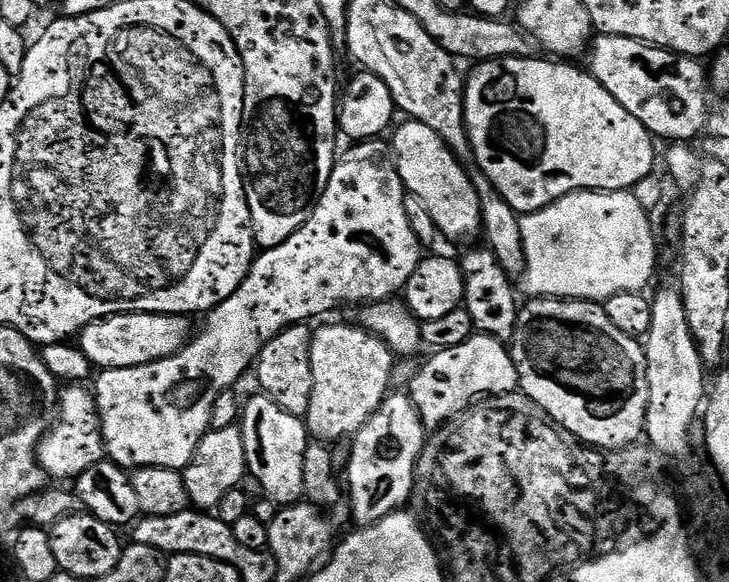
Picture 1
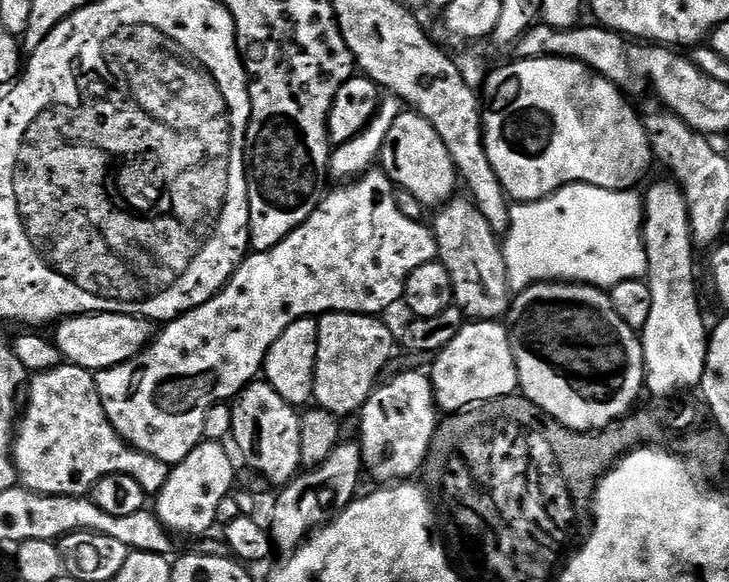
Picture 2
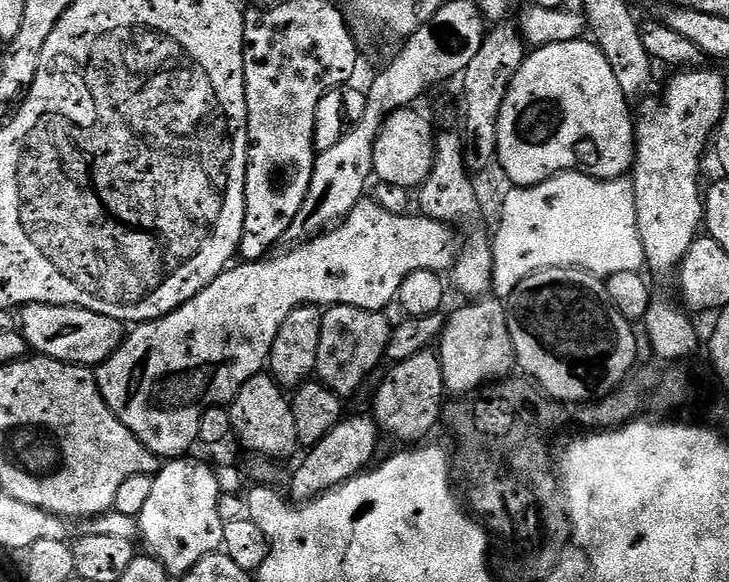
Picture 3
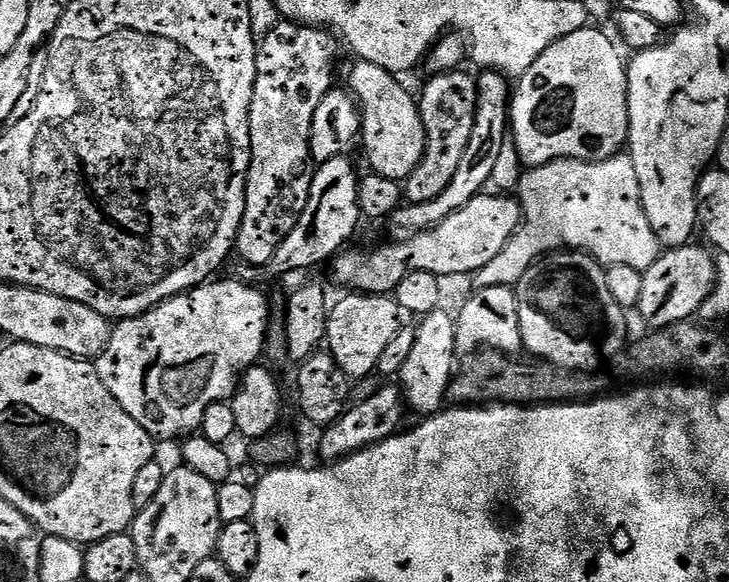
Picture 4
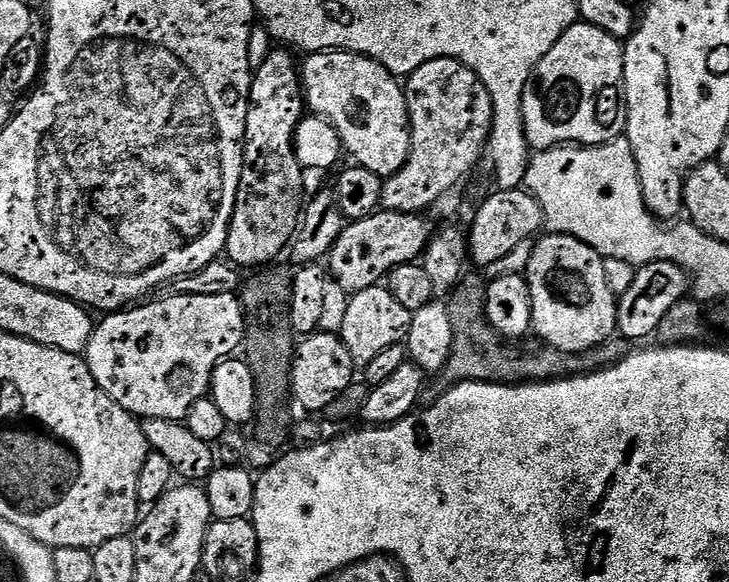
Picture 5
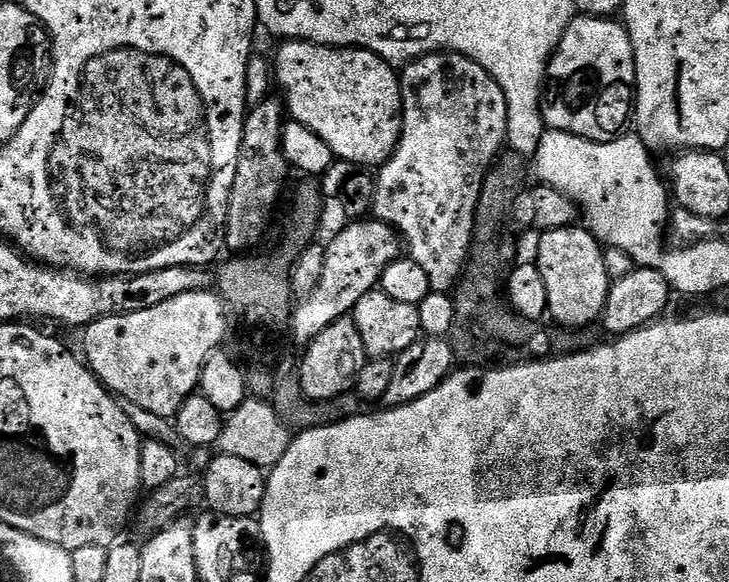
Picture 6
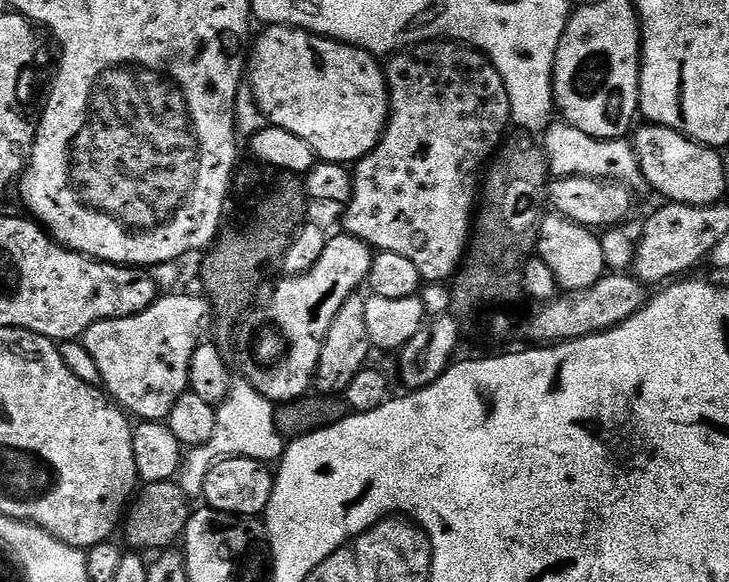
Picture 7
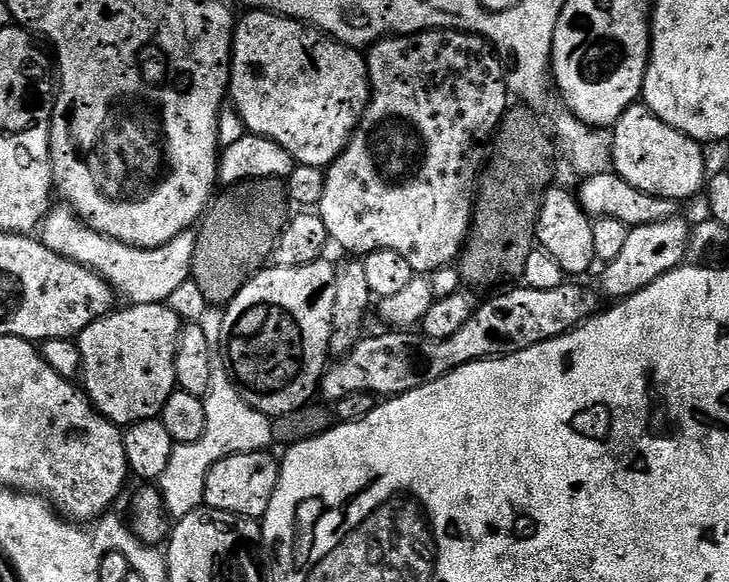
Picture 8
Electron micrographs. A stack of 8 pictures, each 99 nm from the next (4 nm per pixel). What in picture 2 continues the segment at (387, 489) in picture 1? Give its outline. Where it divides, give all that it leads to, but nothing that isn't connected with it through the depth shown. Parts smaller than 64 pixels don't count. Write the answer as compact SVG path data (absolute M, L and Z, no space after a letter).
M404 372L401 376L396 376L392 381L381 383L373 392L372 396L358 416L360 420L360 437L358 443L364 451L364 467L367 475L373 476L377 480L377 485L388 486L393 482L404 482L412 476L429 459L433 451L432 439L438 427L438 405L436 402L436 391L432 389L432 377L420 372Z

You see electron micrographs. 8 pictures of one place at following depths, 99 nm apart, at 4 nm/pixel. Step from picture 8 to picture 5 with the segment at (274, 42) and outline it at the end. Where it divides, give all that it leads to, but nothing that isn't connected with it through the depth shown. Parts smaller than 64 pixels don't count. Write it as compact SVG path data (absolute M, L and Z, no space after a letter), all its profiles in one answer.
M313 52L302 60L302 83L304 99L309 113L323 116L329 120L340 134L344 143L344 152L352 155L359 167L374 170L374 174L382 177L394 175L402 166L406 166L406 158L412 149L412 123L408 113L408 103L404 93L404 84L392 75L386 66L382 66L369 56L357 52Z

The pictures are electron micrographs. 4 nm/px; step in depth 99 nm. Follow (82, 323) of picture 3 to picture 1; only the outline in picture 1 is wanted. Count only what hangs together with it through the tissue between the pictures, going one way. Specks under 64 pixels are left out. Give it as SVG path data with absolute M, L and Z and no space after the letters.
M123 312L121 316L108 316L105 320L95 320L86 326L78 337L78 347L86 354L86 358L97 369L133 368L150 362L158 362L162 358L170 358L187 346L194 335L194 327L187 315L171 316L161 312Z

